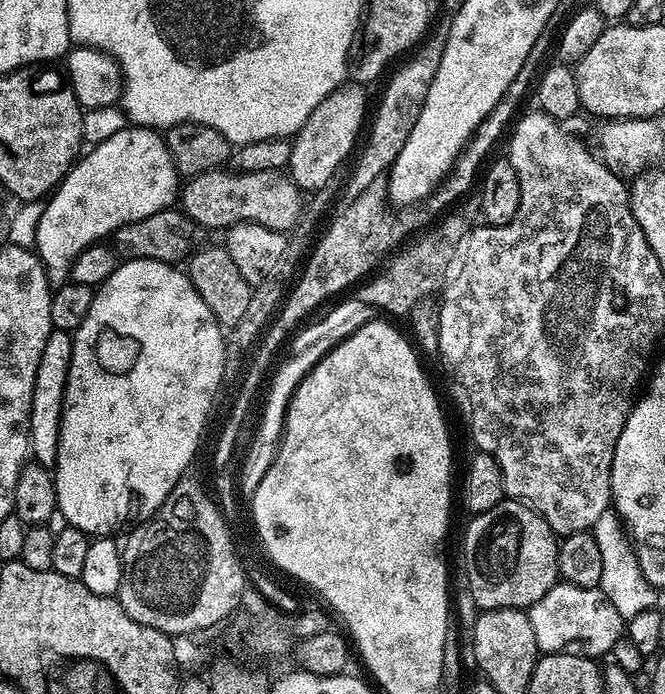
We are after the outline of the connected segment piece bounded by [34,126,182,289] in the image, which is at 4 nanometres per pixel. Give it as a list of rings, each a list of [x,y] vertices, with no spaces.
[[[127,126],[101,144],[89,147],[56,185],[44,204],[44,213],[38,222],[34,251],[44,263],[49,285],[58,289],[69,283],[73,260],[80,252],[103,241],[103,236],[111,237],[130,222],[150,218],[150,214],[158,214],[164,208],[173,207],[177,203],[181,188],[182,177],[170,158],[168,141],[155,127]]]

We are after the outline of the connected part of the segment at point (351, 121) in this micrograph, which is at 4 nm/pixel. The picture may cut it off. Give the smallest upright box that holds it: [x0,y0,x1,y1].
[286,82,368,193]

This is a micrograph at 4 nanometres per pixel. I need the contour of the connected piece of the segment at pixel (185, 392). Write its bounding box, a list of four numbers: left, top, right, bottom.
[54,260,226,538]

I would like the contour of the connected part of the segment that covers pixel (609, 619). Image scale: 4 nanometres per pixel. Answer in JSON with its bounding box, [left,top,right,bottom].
[527,582,626,658]

